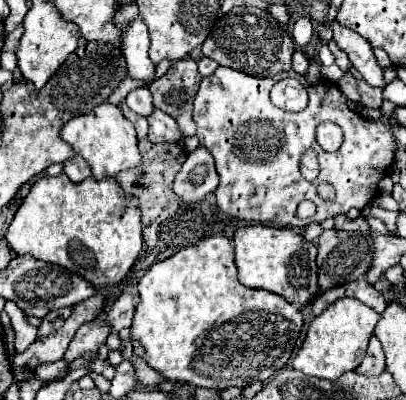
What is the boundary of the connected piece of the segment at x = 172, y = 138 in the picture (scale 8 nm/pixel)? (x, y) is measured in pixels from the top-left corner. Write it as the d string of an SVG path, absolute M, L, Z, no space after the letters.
M154 110L154 112L148 116L148 124L150 124L148 140L154 142L154 144L160 144L160 142L176 144L176 142L180 142L180 138L182 138L176 120L174 120L172 116L164 114L162 110Z

